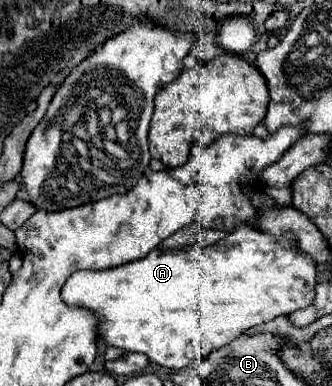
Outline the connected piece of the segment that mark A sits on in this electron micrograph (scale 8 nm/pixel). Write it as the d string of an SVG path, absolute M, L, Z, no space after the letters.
M243 223L211 247L177 247L177 251L153 249L145 259L129 261L127 265L101 271L75 271L65 281L61 297L69 307L89 309L99 319L97 335L105 345L119 347L125 353L143 353L157 365L181 369L207 357L213 349L231 343L259 323L311 305L315 297L315 283L315 261L301 253L289 235L271 237L257 231L249 223Z

